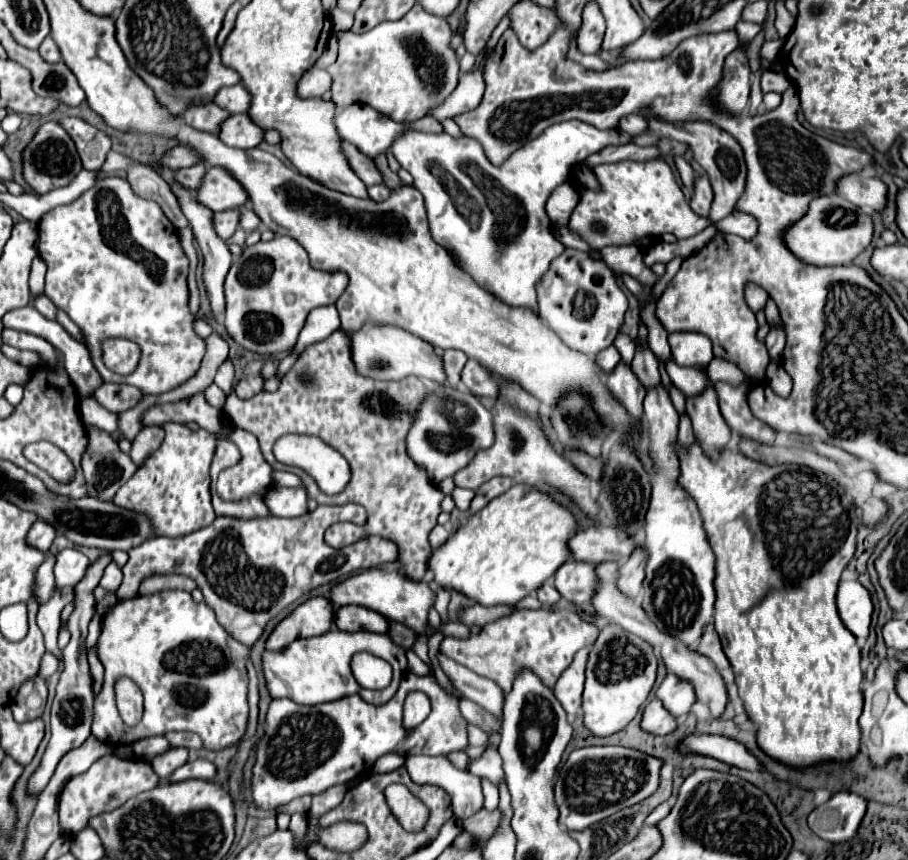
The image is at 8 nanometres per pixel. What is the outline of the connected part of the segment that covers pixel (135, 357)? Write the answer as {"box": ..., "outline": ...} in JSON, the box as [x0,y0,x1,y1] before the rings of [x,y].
{"box":[101,339,141,375],"outline":[[[105,339],[101,349],[105,367],[119,375],[131,375],[141,359],[139,345],[129,339]]]}

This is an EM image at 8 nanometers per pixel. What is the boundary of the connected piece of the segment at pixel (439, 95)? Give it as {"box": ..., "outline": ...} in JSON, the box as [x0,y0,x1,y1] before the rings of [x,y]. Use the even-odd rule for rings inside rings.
{"box":[327,3,459,125],"outline":[[[417,3],[399,21],[379,23],[367,33],[341,33],[337,61],[327,67],[327,73],[333,79],[329,89],[331,101],[337,107],[345,107],[353,101],[365,101],[401,125],[409,125],[421,117],[427,117],[431,109],[441,105],[455,91],[459,81],[459,57],[451,47],[451,37],[453,31],[449,23],[445,19],[435,19],[435,15],[429,15]]]}

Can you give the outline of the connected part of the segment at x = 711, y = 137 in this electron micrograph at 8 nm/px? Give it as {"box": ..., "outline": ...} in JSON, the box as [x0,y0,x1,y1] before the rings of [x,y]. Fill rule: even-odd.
{"box":[633,119,745,223],"outline":[[[647,119],[647,121],[649,121],[649,131],[639,137],[633,137],[633,143],[655,145],[661,137],[667,137],[667,139],[675,139],[675,141],[691,147],[693,159],[705,169],[705,173],[713,185],[715,199],[713,199],[713,207],[711,207],[711,215],[709,215],[711,223],[719,223],[723,217],[727,217],[735,209],[735,205],[745,189],[745,161],[743,161],[741,145],[727,131],[719,129],[715,125],[703,123],[703,121],[677,123],[677,125],[667,125],[667,123],[661,123],[659,119]]]}

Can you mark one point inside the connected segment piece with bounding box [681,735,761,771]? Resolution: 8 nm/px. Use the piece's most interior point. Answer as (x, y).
(732, 752)

